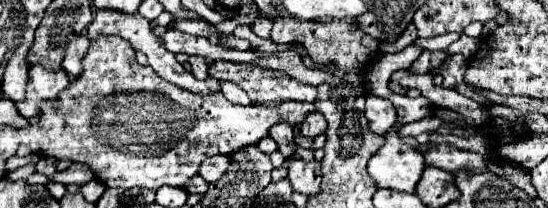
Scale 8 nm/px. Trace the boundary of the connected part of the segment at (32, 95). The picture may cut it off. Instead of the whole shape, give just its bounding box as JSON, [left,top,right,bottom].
[16,65,70,117]

